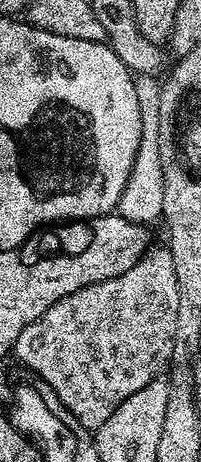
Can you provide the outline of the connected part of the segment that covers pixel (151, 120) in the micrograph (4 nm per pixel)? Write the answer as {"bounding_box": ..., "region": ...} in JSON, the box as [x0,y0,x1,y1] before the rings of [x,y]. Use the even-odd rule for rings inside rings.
{"bounding_box":[116,74,164,224],"region":[[[141,74],[136,76],[134,88],[137,94],[137,103],[141,105],[142,141],[139,150],[134,155],[133,169],[130,170],[130,179],[122,190],[118,199],[116,212],[134,223],[151,224],[162,216],[164,205],[164,174],[161,172],[160,157],[160,80],[153,75]]]}

